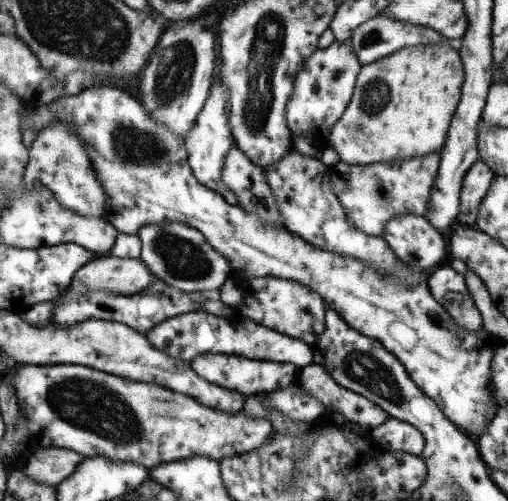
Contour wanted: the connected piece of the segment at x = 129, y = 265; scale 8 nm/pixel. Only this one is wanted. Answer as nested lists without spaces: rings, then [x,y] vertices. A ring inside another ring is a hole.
[[[101,255],[95,261],[90,259],[85,267],[76,271],[67,289],[78,294],[104,290],[129,296],[141,293],[159,280],[140,259]]]

